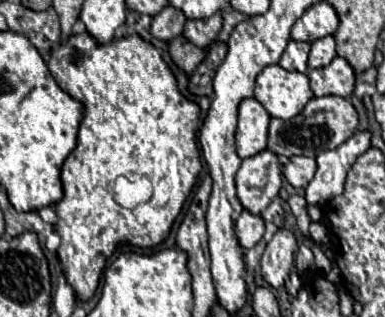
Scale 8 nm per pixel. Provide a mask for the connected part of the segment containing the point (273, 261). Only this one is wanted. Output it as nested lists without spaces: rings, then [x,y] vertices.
[[[279,230],[267,244],[261,258],[261,276],[267,286],[281,288],[293,268],[297,238],[291,230]]]

